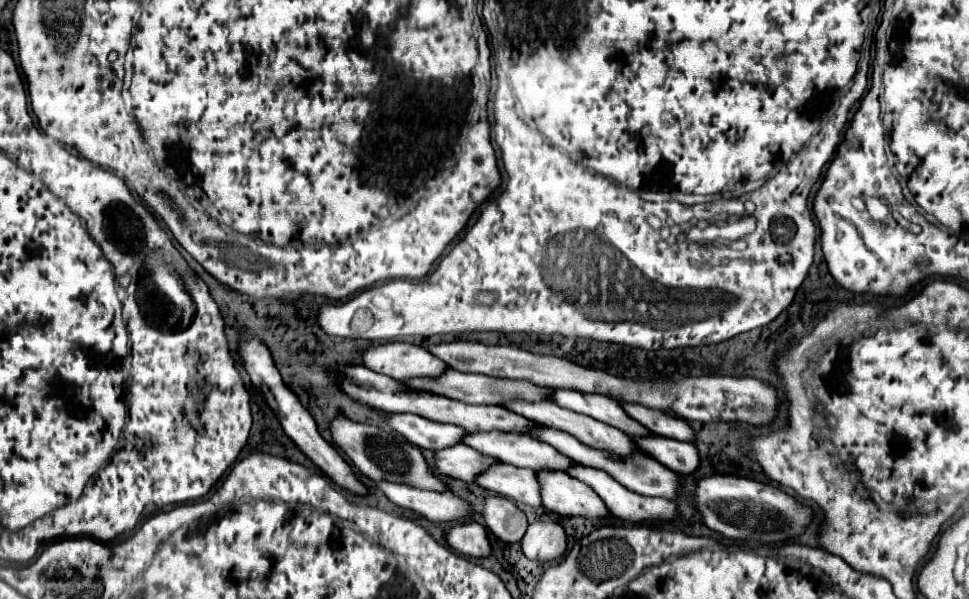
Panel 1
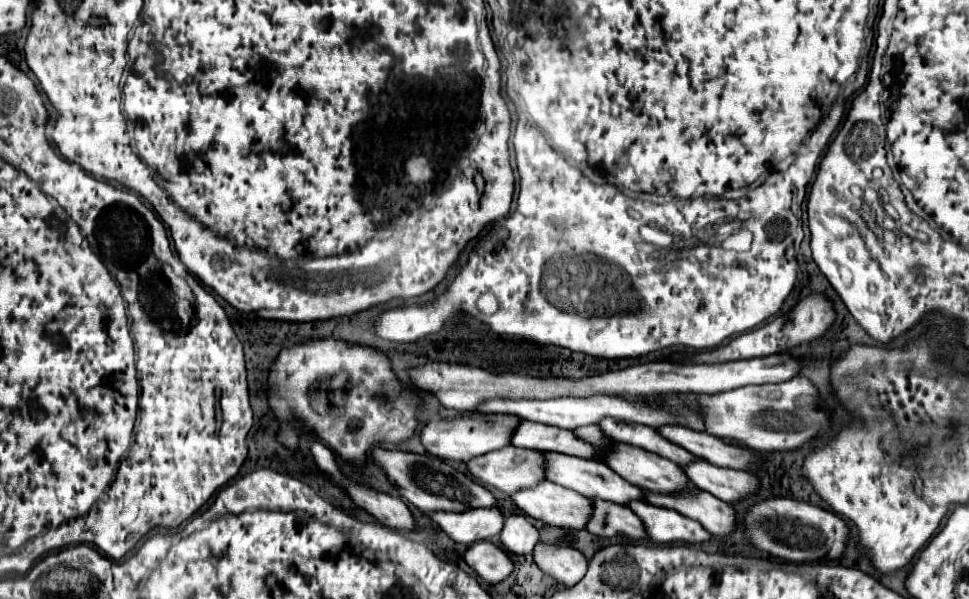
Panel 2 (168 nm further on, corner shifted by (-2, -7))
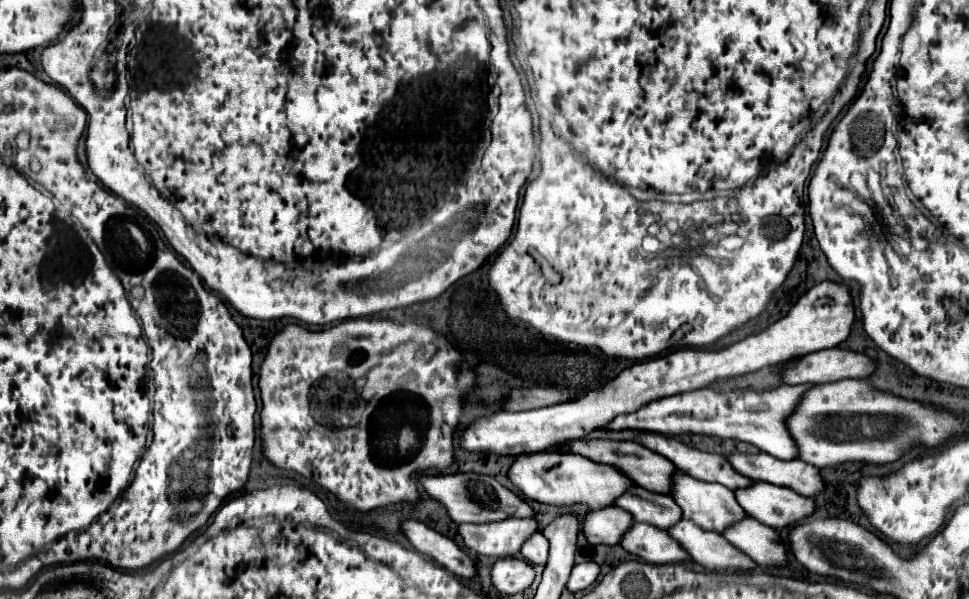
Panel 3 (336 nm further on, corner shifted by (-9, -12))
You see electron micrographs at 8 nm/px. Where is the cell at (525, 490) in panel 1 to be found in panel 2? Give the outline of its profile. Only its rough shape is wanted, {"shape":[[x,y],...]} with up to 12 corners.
{"shape":[[551,481],[511,499],[525,515],[585,529],[589,499]]}

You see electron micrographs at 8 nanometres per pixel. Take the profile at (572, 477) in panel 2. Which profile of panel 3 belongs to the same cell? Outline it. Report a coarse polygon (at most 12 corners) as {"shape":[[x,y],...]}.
{"shape":[[632,488],[616,500],[636,522],[670,530],[682,518],[672,496]]}

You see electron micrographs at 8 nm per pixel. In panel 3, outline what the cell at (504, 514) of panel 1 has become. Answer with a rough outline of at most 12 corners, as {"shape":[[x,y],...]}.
{"shape":[[540,532],[520,552],[530,564],[548,560],[548,540]]}

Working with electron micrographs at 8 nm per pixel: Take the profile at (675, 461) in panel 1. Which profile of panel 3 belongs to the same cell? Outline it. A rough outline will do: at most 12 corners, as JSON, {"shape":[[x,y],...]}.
{"shape":[[766,482],[736,490],[748,516],[782,530],[816,512],[812,498]]}

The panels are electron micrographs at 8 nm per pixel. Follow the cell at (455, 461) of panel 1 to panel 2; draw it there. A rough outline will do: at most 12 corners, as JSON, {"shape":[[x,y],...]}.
{"shape":[[507,445],[465,461],[477,483],[511,495],[543,479],[541,453]]}

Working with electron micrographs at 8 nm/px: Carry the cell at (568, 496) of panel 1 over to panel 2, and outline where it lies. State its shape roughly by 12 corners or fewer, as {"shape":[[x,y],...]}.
{"shape":[[591,501],[587,531],[597,537],[645,539],[623,505]]}

